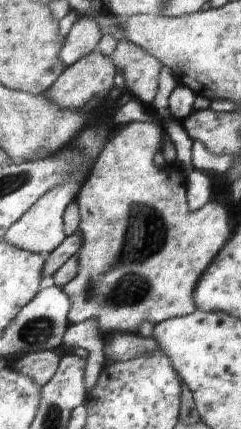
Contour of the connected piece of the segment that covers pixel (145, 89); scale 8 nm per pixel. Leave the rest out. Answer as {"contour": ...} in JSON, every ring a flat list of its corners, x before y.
{"contour":[[127,40,118,41,111,59,123,74,125,91,142,103,152,103,158,92,162,64]]}

